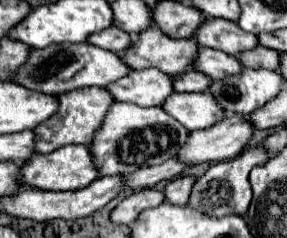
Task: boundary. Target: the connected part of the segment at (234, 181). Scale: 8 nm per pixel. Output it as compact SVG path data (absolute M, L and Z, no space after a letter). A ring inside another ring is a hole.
M251 147L245 149L241 155L229 161L221 161L209 167L209 171L197 179L189 205L201 213L223 217L223 215L245 215L249 203L251 203L251 183L249 183L249 171L269 159L269 153L265 147Z

